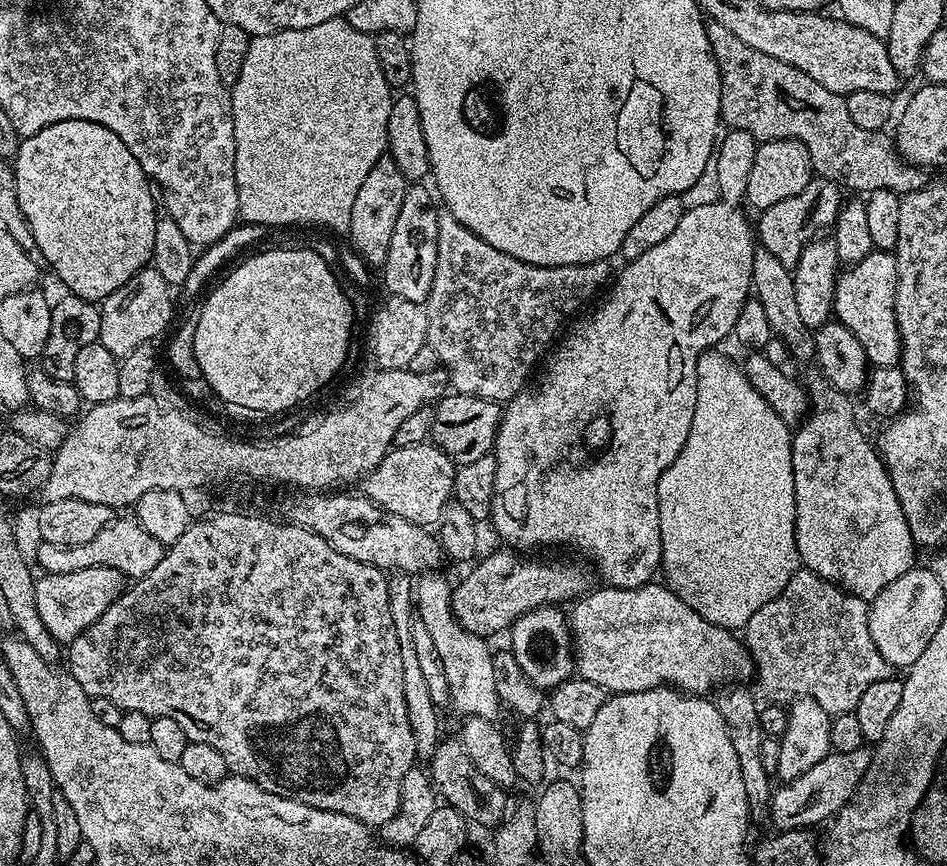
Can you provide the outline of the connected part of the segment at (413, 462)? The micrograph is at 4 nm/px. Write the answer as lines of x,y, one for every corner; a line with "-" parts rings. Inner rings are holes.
431,442
405,448
393,447
382,458
380,465
363,477
362,492
376,504
390,510
390,514
398,514
398,518
432,526
439,521
449,500
453,499
456,469
457,465
453,464
452,459

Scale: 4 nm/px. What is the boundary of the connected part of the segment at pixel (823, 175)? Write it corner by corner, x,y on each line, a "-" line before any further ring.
709,23
708,41
720,71
720,118
729,129
745,132
758,142
765,140
797,140
810,150
813,173
819,179
839,184
841,189
853,188
853,193
867,194
874,190
890,190
897,194
907,194
924,187
928,183
929,173
923,167
908,163
896,150
893,137
883,131
871,132
862,130
850,118
850,110
846,110
846,99
843,96
826,90
826,86
818,86
810,74
790,66
786,62
778,62
778,58
770,58
770,54
762,54
762,50
754,50
746,46
737,35
726,30
726,26

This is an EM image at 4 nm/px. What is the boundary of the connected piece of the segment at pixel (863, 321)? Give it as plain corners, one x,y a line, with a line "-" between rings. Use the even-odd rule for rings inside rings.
873,250
858,263
845,267
836,277
832,311
839,323
845,324
862,342
869,365
890,368
900,363
900,331
896,321
896,283
898,266
892,252

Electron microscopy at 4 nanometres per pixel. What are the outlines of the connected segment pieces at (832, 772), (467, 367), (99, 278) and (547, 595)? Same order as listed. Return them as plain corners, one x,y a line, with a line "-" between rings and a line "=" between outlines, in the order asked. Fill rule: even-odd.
867,747
852,750
849,753
831,751
826,758
822,758
821,762
812,766
806,773
779,785
773,791
769,808
769,819
771,823
774,822
774,828
779,831
807,829
835,817
853,796
871,761
872,752
=
447,210
441,211
438,218
438,270
434,270
434,286
430,286
430,294
426,301
429,316
427,347
434,350
437,361
442,365
444,371
448,373
449,385
462,396
473,396
474,398
495,400
497,402
511,401
512,397
518,395
525,385
529,383
528,375
531,374
532,367
539,362
540,355
544,351
547,353
553,341
561,335
560,327
563,326
564,319
567,316
574,315
587,300
593,299
592,301
595,301
601,295
600,287
604,283
604,287
609,283
610,277
614,272
614,268
611,268
610,265
611,263
608,260
595,260
589,264
539,268
533,264
522,262
510,254
502,254
502,250
494,250
494,246
490,246
490,242
482,242
482,238
478,238
478,234
466,230
466,226
462,226
462,222
458,222
458,218
454,218
454,214
450,214
=
67,120
66,122
54,122
54,126
46,126
38,130
38,134
25,136
20,141
20,148
14,157
14,171
16,185
18,186
18,206
22,206
22,214
26,214
26,222
30,222
30,230
34,230
34,242
38,242
38,250
42,250
42,258
47,267
52,267
52,272
65,284
67,291
73,296
83,300
101,302
119,287
125,286
130,278
134,278
143,268
149,267
154,250
154,226
158,215
158,200
154,195
153,185
148,175
142,170
138,158
126,150
126,142
118,138
106,126
86,122
85,120
=
503,550
504,552
492,552
484,561
473,563
468,572
468,577
452,590
452,609
454,618
470,634
492,638
495,632
511,629
512,623
522,614
531,612
533,608
545,606
563,605
563,600
575,602
585,595
593,587
594,572
587,563
584,564
563,564
560,560
552,560
547,564
544,560
527,560
527,555
516,550

